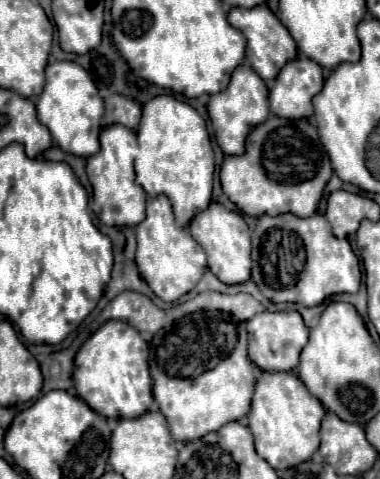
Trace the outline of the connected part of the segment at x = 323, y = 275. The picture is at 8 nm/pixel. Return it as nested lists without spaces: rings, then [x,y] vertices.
[[[293,213],[285,215],[261,215],[253,229],[253,275],[251,279],[261,289],[261,293],[273,303],[299,303],[305,307],[321,305],[327,297],[337,293],[357,293],[361,285],[361,265],[357,255],[353,253],[347,239],[337,239],[329,231],[329,221],[315,213],[307,219],[297,217]]]

